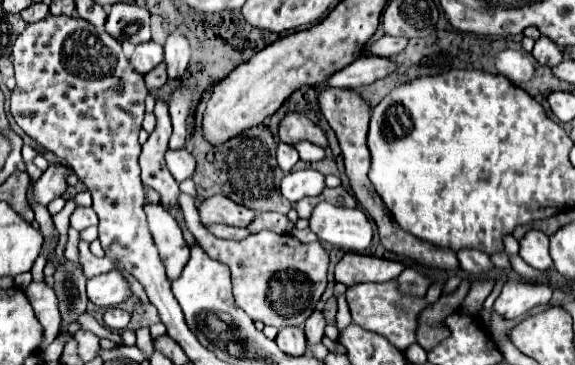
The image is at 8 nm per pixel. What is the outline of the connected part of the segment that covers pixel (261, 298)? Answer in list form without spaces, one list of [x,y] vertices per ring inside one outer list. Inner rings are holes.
[[[180,192],[178,202],[182,206],[186,226],[194,234],[198,244],[212,258],[224,262],[230,268],[236,304],[252,320],[262,320],[264,324],[276,326],[278,330],[282,330],[284,326],[302,326],[306,322],[306,318],[314,312],[316,302],[320,300],[328,284],[330,262],[328,262],[328,252],[320,242],[302,244],[294,236],[276,234],[270,230],[252,234],[242,242],[222,240],[200,224],[198,210],[190,194]]]

